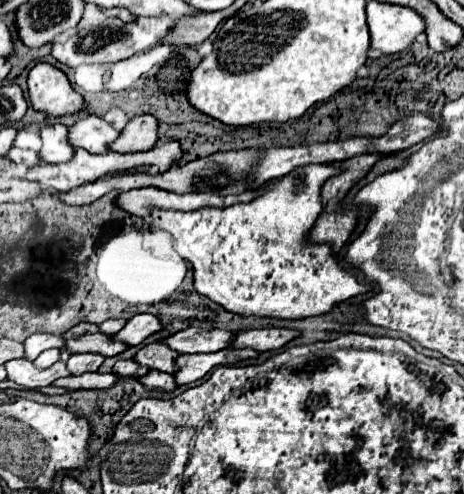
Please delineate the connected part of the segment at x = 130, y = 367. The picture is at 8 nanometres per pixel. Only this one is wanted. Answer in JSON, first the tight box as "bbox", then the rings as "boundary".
{"bbox":[113,360,149,376],"boundary":[[[119,360],[115,366],[113,366],[113,372],[115,374],[121,374],[121,376],[145,376],[147,374],[147,370],[149,368],[145,368],[145,366],[141,366],[141,364],[137,364],[135,360]]]}

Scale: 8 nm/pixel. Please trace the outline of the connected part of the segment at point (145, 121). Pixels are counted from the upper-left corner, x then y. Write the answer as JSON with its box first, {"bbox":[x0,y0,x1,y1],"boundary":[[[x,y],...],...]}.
{"bbox":[113,114,157,154],"boundary":[[[151,114],[133,116],[121,130],[121,136],[113,142],[113,150],[119,154],[145,152],[157,142],[157,120]]]}

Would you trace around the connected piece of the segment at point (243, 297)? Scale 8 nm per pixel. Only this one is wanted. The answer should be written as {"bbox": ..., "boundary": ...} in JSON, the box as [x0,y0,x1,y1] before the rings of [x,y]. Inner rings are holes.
{"bbox":[151,164,371,320],"boundary":[[[329,164],[303,166],[289,172],[289,176],[271,180],[265,192],[255,196],[249,204],[233,204],[229,208],[199,208],[193,212],[151,208],[151,226],[163,228],[173,236],[177,254],[189,260],[193,266],[195,290],[227,312],[239,316],[265,316],[281,320],[321,316],[331,312],[337,304],[371,290],[369,284],[357,282],[357,278],[335,260],[331,246],[309,242],[309,232],[323,212],[321,186],[331,176],[337,176],[337,172],[339,168]],[[297,182],[303,182],[299,190]]]}

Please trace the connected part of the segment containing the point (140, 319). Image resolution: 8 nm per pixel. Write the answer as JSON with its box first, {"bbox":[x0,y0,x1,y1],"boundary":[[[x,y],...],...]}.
{"bbox":[113,314,163,346],"boundary":[[[137,314],[133,316],[127,326],[123,330],[119,330],[113,338],[115,340],[123,340],[129,346],[137,346],[141,344],[145,338],[149,338],[151,334],[163,330],[163,324],[159,322],[159,318],[155,318],[153,314]]]}

